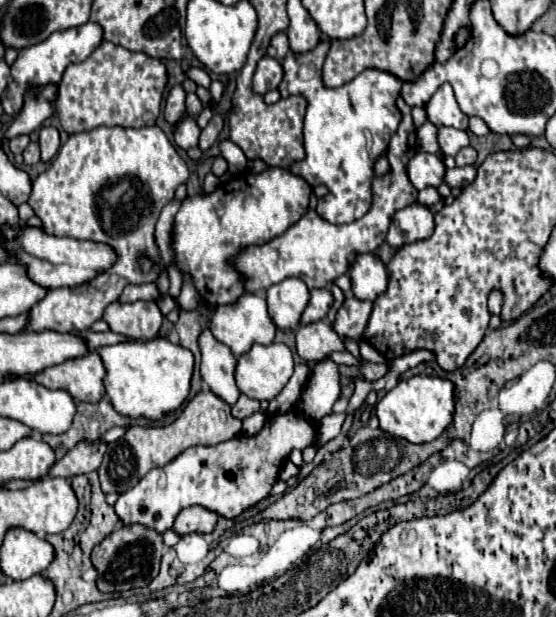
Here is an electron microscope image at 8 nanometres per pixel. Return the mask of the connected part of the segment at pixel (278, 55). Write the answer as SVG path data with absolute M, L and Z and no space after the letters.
M280 32L280 34L276 34L274 38L272 38L272 42L270 42L270 46L268 46L268 56L272 56L272 58L276 58L278 62L282 62L284 60L284 56L288 54L288 38L286 38L286 34L284 32Z

